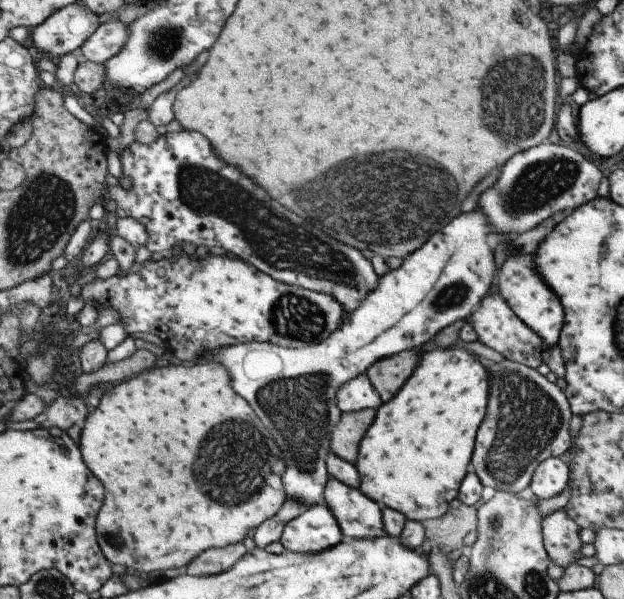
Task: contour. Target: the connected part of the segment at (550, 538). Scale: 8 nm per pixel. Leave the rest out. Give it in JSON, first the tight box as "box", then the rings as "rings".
{"box":[540,509,583,569],"rings":[[[565,509],[545,515],[540,522],[540,529],[543,548],[553,564],[564,569],[582,557],[579,548],[583,543],[578,535],[581,528],[568,517]]]}

